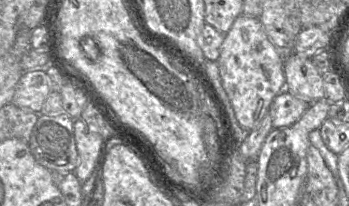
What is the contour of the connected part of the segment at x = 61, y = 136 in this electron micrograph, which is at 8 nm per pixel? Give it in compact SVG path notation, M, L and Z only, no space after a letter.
M66 113L39 114L27 145L36 162L49 171L73 172L78 166L74 120Z

